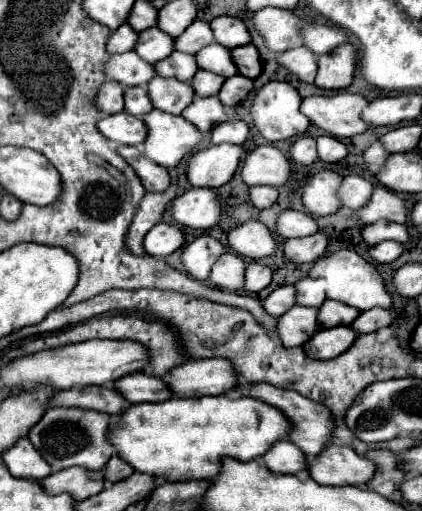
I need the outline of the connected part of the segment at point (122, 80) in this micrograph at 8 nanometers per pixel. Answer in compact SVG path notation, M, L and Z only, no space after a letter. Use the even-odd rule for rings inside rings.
M136 51L112 55L108 59L108 63L104 65L104 71L108 71L108 77L112 81L118 81L124 87L144 85L156 75L154 65L150 65L142 57L138 57Z

